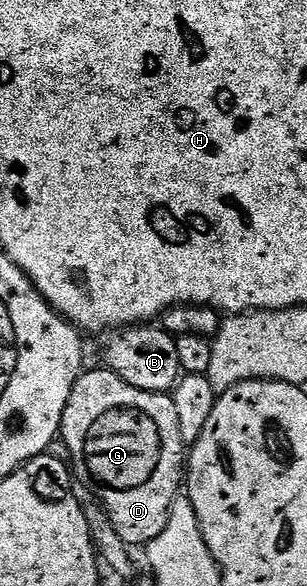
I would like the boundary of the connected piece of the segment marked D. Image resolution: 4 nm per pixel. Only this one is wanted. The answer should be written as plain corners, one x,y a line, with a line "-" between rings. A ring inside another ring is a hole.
106,367
90,369
88,368
80,373
77,383
69,395
69,403
65,403
61,445
63,441
64,447
67,448
68,454
66,453
66,456
73,466
74,480
86,492
91,493
98,499
113,523
113,531
117,531
117,535
121,535
121,539
128,547
136,547
135,545
145,547
153,539
157,539
157,535
161,535
161,531
165,531
169,511
173,507
175,498
180,496
181,482
185,477
185,446
181,439
181,427
177,427
177,407
171,396
166,393
141,391
137,387
122,381
116,373
111,372
-
119,405
141,407
143,411
147,411
155,419
157,427
163,433
163,455
161,455
161,459
165,459
165,465
161,465
163,469
155,469
153,479
149,483
145,483
145,487
137,487
137,489
131,489
127,493
125,491
101,493
95,487
89,487
89,483
85,483
83,463
81,463
81,457
79,457
81,445
83,445
83,437
85,437
87,429
97,419
97,415
101,415
109,407
119,407

